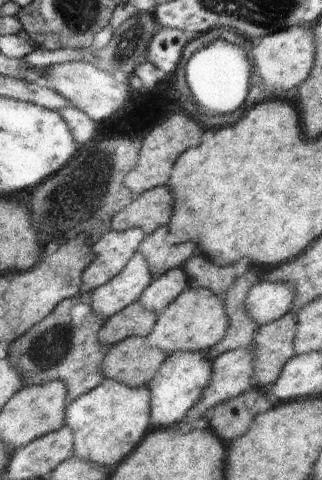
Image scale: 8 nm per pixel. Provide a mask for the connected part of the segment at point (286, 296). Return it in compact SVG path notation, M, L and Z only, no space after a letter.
M288 282L254 284L246 296L248 314L258 326L270 324L290 312L296 300L296 290Z

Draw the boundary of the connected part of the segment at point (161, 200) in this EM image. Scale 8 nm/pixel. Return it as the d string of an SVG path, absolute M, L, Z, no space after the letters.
M167 185L152 188L134 198L134 202L111 220L110 230L124 232L130 228L142 228L150 234L171 223L174 196Z

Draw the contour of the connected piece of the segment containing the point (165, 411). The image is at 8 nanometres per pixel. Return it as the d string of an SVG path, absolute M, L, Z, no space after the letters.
M172 352L164 360L154 379L146 385L151 393L152 426L154 429L164 430L170 426L179 426L191 409L203 399L203 393L211 384L214 368L213 360L208 360L206 352Z

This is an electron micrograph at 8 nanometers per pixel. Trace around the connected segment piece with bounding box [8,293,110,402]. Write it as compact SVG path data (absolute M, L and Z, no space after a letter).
M80 293L76 297L65 299L47 319L12 342L8 358L14 358L18 362L24 384L28 384L28 380L30 384L64 382L70 402L103 383L102 363L110 346L100 344L98 335L106 320L91 308L90 293Z

